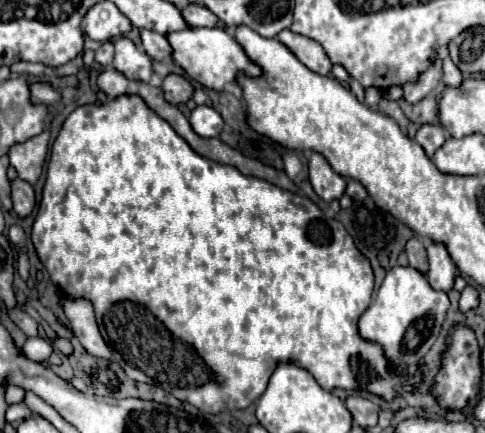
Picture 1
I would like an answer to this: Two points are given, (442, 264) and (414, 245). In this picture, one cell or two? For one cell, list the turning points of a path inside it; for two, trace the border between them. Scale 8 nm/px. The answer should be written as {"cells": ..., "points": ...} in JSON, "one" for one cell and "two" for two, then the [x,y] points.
{"cells":"two","points":[[426,241],[427,258],[429,263],[429,269],[427,274]]}

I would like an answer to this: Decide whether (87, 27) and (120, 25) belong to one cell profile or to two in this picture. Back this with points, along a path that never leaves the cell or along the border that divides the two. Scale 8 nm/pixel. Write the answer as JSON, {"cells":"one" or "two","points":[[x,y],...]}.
{"cells":"one","points":[[104,27],[122,19]]}

